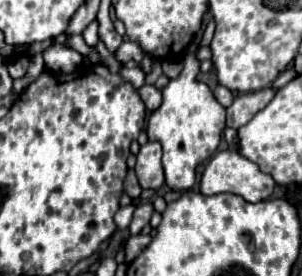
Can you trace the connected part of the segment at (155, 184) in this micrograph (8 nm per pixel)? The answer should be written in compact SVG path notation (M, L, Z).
M145 143L137 153L135 173L139 179L141 189L159 189L165 183L163 167L161 167L161 145L159 143Z

